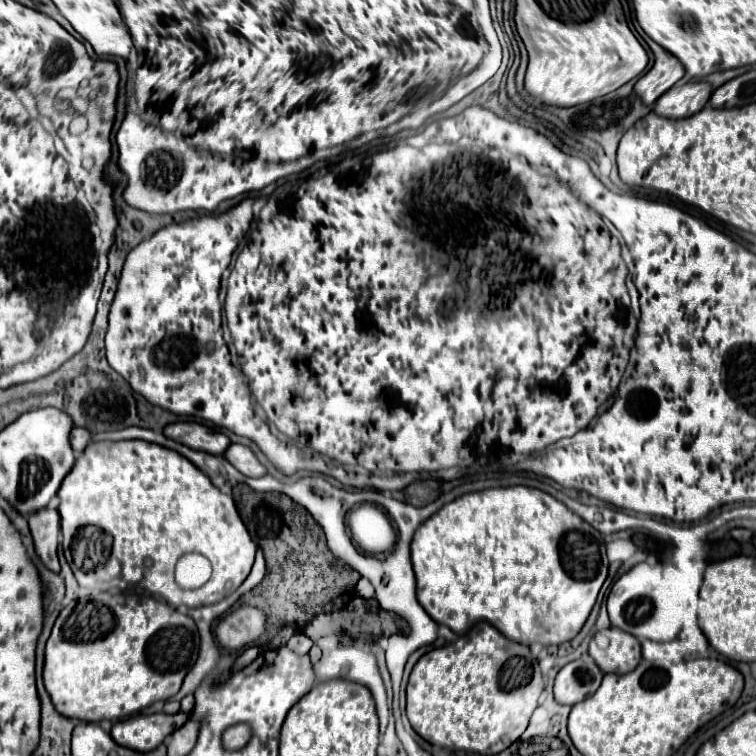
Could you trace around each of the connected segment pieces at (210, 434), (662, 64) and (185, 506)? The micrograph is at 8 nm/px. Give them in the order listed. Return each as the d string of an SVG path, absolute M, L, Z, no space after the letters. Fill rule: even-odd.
M172 423L164 427L164 435L168 439L180 441L182 445L188 445L190 449L200 449L212 455L222 455L224 447L230 445L228 437L214 433L214 429L200 423Z
M646 39L646 43L654 53L654 65L636 81L634 91L644 101L644 105L652 105L662 93L666 93L676 81L682 79L684 67L672 53L664 51L652 39Z
M144 441L90 443L82 457L76 459L72 471L64 477L58 495L64 557L82 587L108 591L110 587L128 589L128 585L140 585L150 593L160 595L170 605L204 607L232 595L250 575L254 565L256 543L250 539L234 499L214 487L186 457L172 453L172 449L164 449L162 445ZM186 553L200 553L212 563L212 577L200 589L180 589L174 581L174 565ZM146 559L152 559L150 567L144 565Z

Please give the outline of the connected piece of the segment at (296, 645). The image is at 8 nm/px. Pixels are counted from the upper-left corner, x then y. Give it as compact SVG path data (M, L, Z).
M304 633L292 635L292 637L288 639L288 643L286 643L286 647L288 647L290 651L298 653L298 655L306 655L312 645L314 645L314 641L312 641L308 635L304 635Z

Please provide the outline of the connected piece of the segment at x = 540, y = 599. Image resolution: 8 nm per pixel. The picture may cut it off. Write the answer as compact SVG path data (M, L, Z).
M524 485L498 487L498 489L468 493L468 495L454 499L452 503L444 505L438 513L432 515L432 519L422 523L420 529L416 531L416 535L412 539L412 565L414 565L414 573L416 573L416 581L418 581L418 589L416 589L418 601L436 623L446 625L454 633L460 635L472 623L488 621L500 633L504 633L504 637L508 637L510 641L516 641L516 643L538 641L542 645L562 645L580 633L582 625L586 623L586 619L588 619L588 615L596 603L598 591L600 591L600 587L608 575L608 559L606 559L606 551L602 545L600 533L596 533L596 529L592 529L592 525L588 525L586 521L580 521L580 517L576 517L574 513L568 513L568 509L564 509L564 505L560 505L552 495L548 495L540 489L524 487Z

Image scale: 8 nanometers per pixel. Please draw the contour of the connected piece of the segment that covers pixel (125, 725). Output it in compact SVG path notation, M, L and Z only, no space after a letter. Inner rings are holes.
M154 713L154 715L138 715L128 721L118 721L114 723L110 735L114 741L122 747L134 749L134 751L152 751L156 749L170 733L180 729L192 713Z

